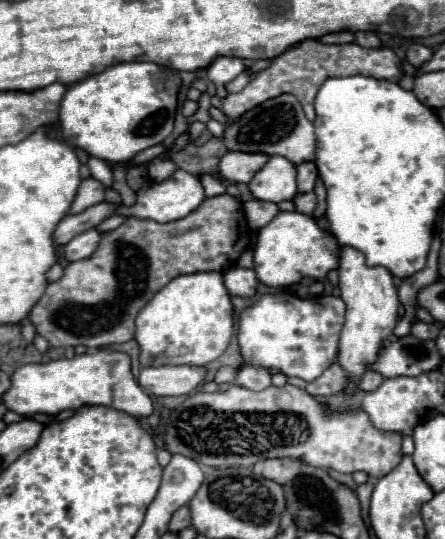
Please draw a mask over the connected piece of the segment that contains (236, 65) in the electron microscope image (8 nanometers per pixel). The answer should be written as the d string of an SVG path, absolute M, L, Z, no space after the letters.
M219 56L211 62L211 66L207 68L207 76L209 80L215 84L215 90L217 90L217 96L223 100L229 92L225 90L225 86L237 78L241 72L245 70L243 66L243 60L241 58L235 58L235 56Z

